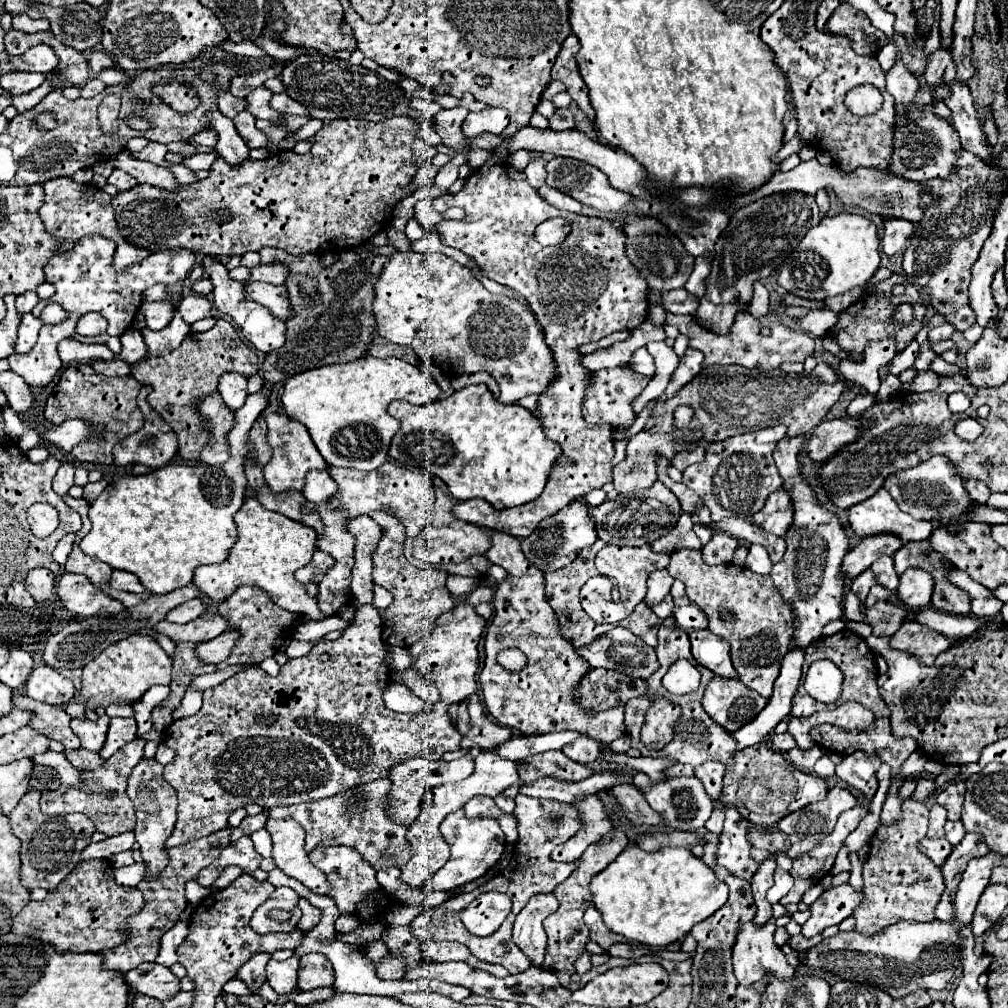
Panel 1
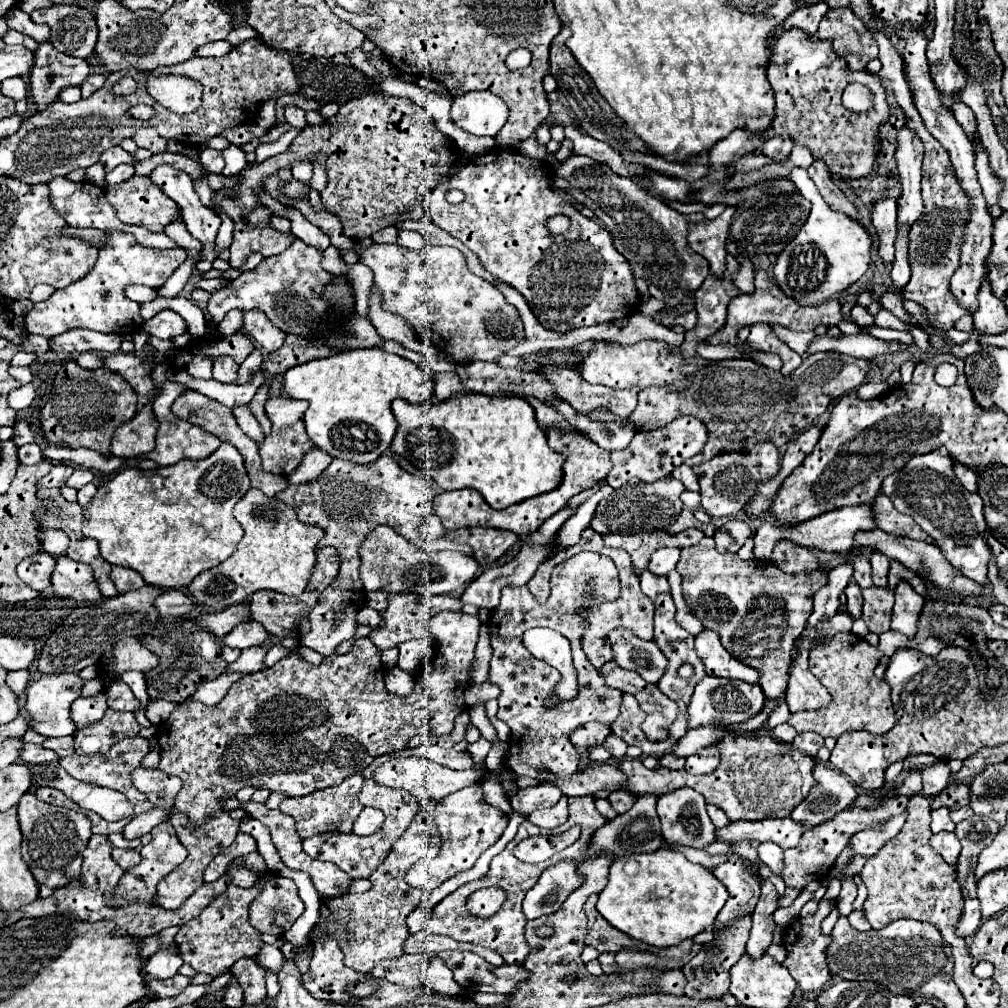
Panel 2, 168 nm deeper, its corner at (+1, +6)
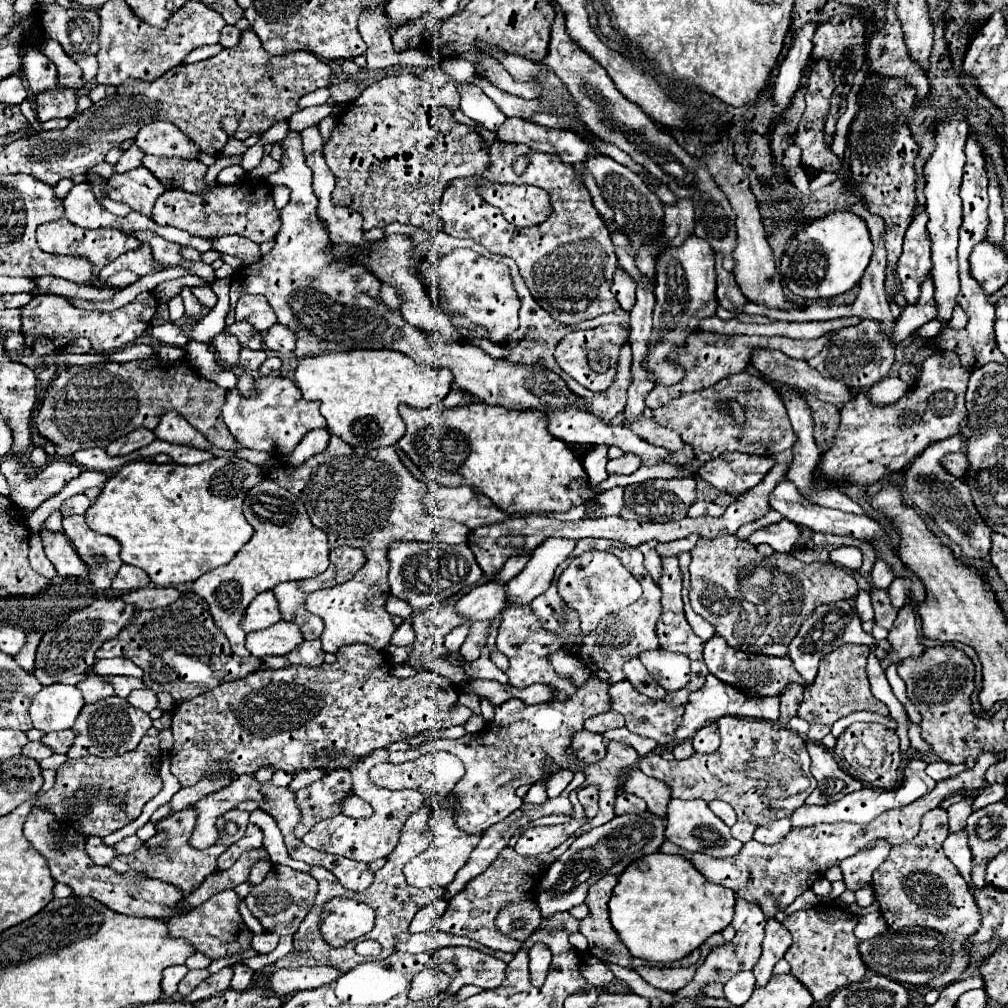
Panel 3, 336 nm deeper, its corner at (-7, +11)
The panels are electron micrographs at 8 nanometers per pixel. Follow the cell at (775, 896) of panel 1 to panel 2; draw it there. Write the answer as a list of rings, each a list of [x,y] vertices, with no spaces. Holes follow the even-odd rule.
[[[760,843],[758,845],[758,857],[762,863],[766,863],[776,875],[780,875],[780,867],[782,867],[782,849],[778,845],[772,843]]]

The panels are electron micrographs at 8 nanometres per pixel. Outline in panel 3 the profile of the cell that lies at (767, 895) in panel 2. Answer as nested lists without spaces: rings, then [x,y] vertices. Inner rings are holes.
[[[768,918],[766,936],[762,942],[762,954],[760,954],[760,958],[752,970],[756,976],[756,986],[766,984],[770,980],[774,964],[786,954],[786,948],[790,942],[792,942],[790,932],[776,918]]]

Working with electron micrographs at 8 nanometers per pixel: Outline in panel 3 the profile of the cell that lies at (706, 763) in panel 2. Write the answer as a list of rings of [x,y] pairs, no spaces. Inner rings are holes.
[[[708,724],[708,726],[700,728],[692,738],[692,746],[698,754],[714,754],[720,746],[720,736],[718,736],[716,724]]]

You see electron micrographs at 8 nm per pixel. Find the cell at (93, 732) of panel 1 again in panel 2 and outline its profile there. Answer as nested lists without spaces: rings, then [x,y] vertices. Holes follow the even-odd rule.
[[[104,691],[92,695],[92,697],[78,697],[74,703],[72,703],[72,719],[76,723],[78,729],[86,727],[86,725],[92,725],[96,721],[102,719],[104,711],[108,709],[106,705],[106,697],[104,697]]]

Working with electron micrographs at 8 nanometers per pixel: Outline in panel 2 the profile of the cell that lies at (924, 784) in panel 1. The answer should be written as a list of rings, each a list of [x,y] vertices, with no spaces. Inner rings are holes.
[[[940,761],[940,763],[932,765],[932,767],[924,767],[920,773],[922,773],[922,781],[924,781],[922,793],[926,797],[934,797],[948,785],[950,765],[946,761]]]

